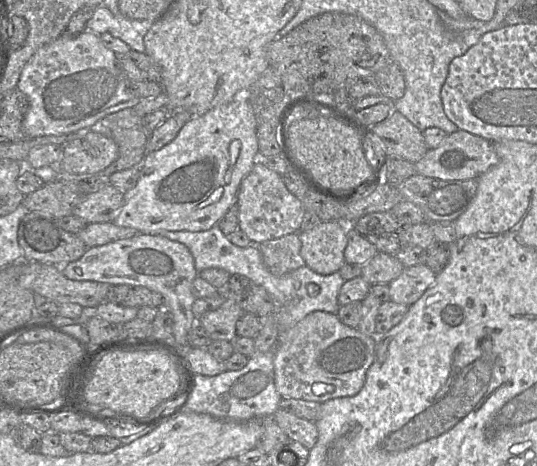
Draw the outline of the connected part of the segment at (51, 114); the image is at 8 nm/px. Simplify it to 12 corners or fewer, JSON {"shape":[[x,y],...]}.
{"shape":[[90,30],[22,69],[26,138],[72,134],[140,101]]}

